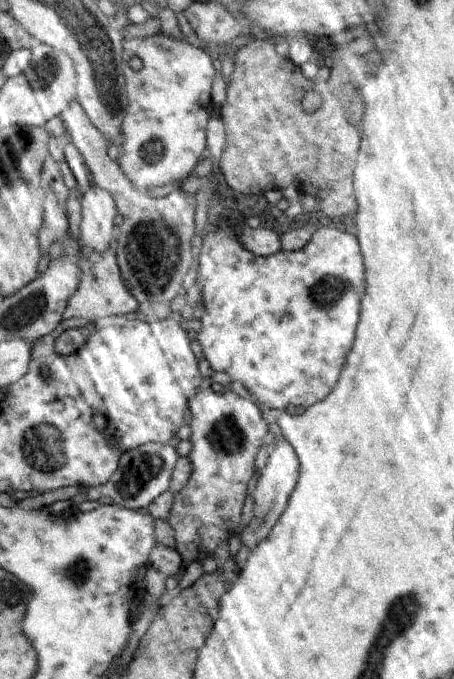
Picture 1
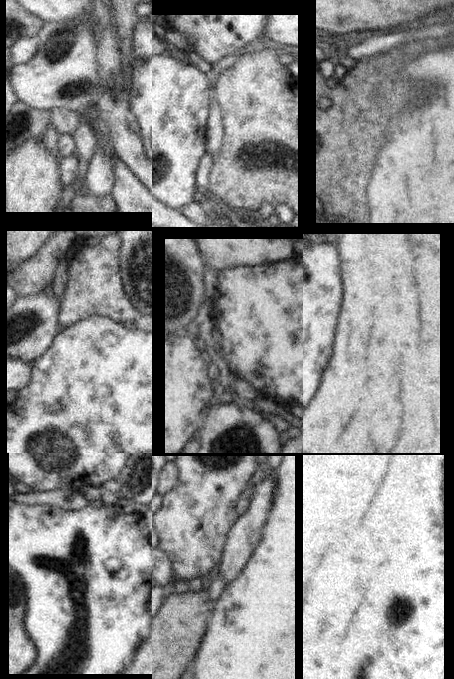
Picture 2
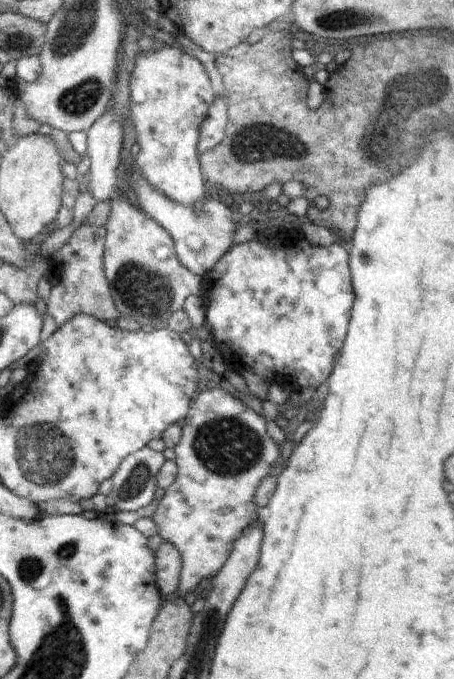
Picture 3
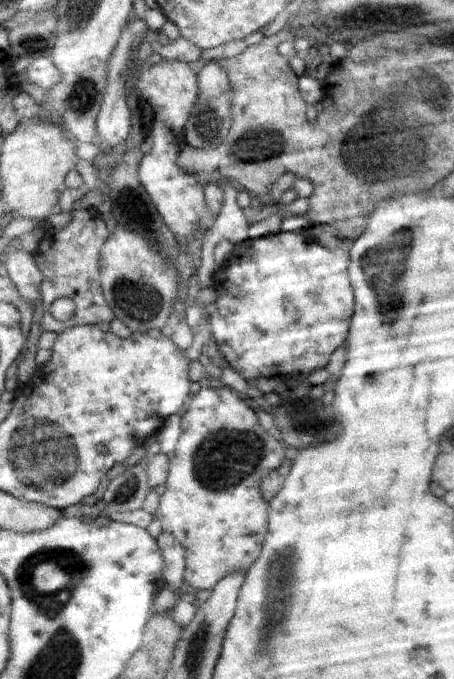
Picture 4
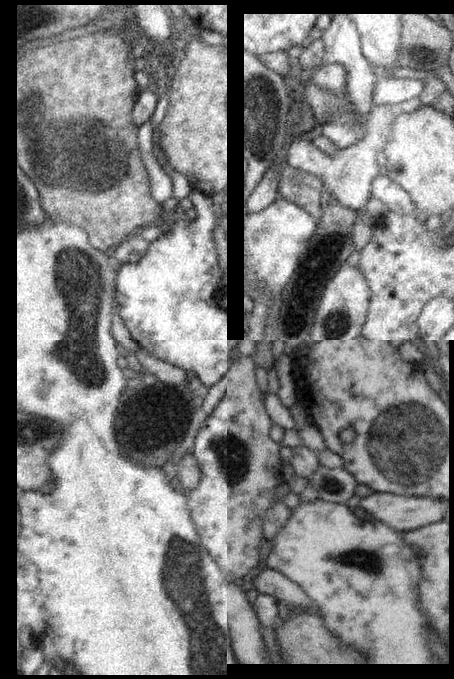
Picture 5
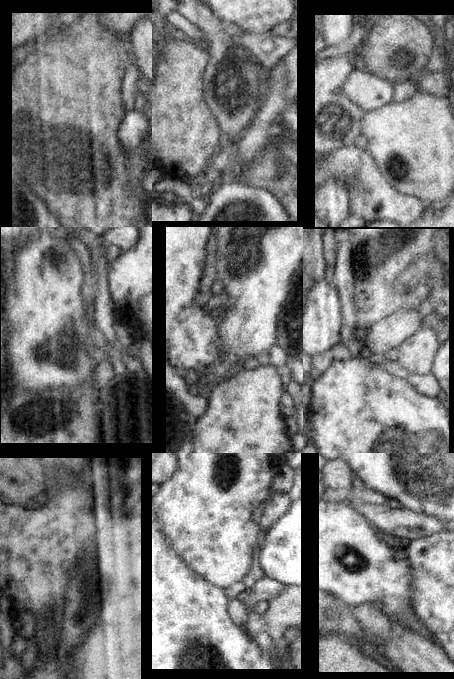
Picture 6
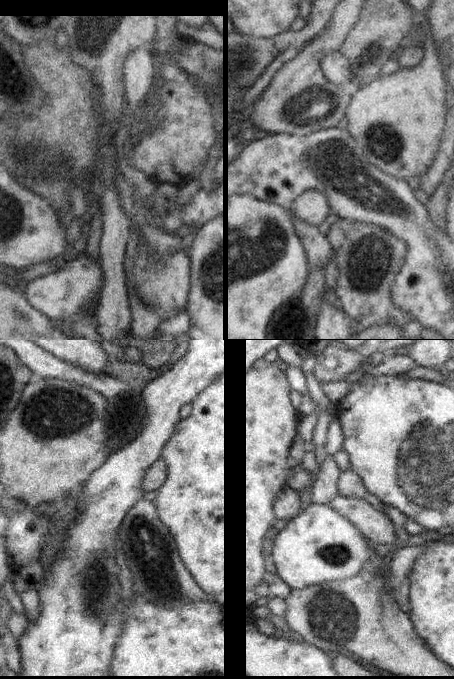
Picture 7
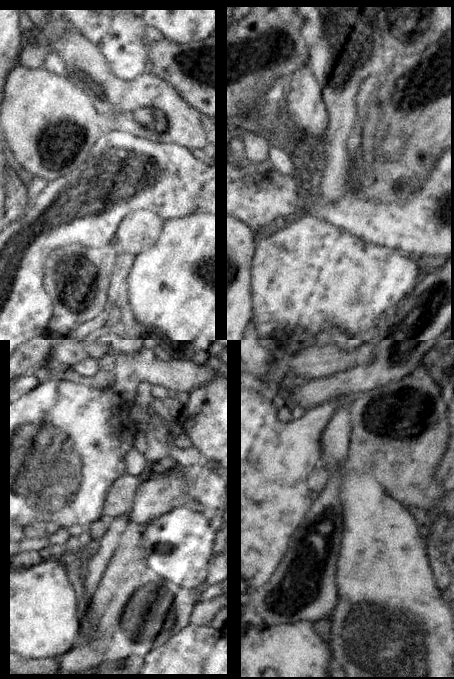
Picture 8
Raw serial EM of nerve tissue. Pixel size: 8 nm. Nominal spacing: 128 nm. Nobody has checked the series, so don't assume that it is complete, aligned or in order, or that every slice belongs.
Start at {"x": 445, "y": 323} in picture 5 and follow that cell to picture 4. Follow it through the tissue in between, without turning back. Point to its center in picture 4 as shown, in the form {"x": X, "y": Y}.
{"x": 23, "y": 268}

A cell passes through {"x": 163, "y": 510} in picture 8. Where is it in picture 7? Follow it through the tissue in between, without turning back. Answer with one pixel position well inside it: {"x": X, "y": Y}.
{"x": 378, "y": 528}

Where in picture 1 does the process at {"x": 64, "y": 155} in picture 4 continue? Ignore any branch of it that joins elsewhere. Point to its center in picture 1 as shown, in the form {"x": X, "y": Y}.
{"x": 9, "y": 253}

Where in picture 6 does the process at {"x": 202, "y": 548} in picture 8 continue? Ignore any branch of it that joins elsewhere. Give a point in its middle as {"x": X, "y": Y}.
{"x": 333, "y": 550}

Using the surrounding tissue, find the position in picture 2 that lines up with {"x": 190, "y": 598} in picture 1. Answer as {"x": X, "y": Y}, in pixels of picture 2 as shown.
{"x": 182, "y": 601}

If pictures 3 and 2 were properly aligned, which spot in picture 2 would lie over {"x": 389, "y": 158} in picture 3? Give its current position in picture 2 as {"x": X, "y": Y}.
{"x": 402, "y": 154}

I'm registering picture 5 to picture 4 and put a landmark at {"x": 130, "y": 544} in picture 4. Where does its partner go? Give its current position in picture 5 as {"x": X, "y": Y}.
{"x": 318, "y": 529}

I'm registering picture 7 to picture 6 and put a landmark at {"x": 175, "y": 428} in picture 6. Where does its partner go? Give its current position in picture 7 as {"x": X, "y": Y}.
{"x": 158, "y": 424}

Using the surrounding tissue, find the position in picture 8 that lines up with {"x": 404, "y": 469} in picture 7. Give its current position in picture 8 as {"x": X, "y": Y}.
{"x": 78, "y": 467}

